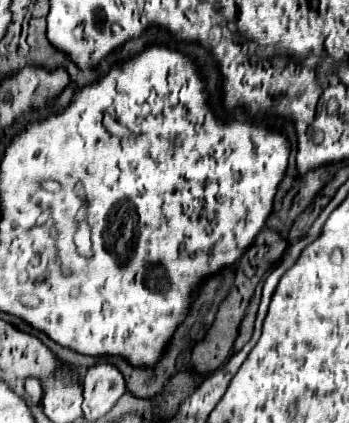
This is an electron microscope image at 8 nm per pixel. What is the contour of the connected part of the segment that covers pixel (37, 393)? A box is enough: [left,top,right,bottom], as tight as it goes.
[26,378,42,402]

